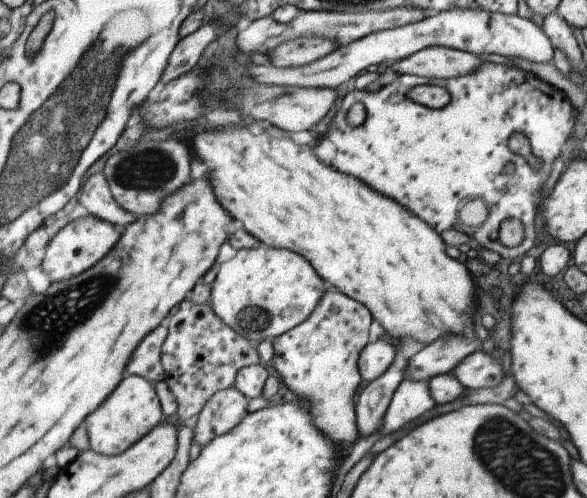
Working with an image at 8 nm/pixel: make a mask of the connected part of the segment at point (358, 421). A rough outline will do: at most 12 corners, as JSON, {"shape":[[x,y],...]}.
{"shape":[[395,348],[392,364],[358,394],[355,425],[360,436],[381,426],[407,361]]}

